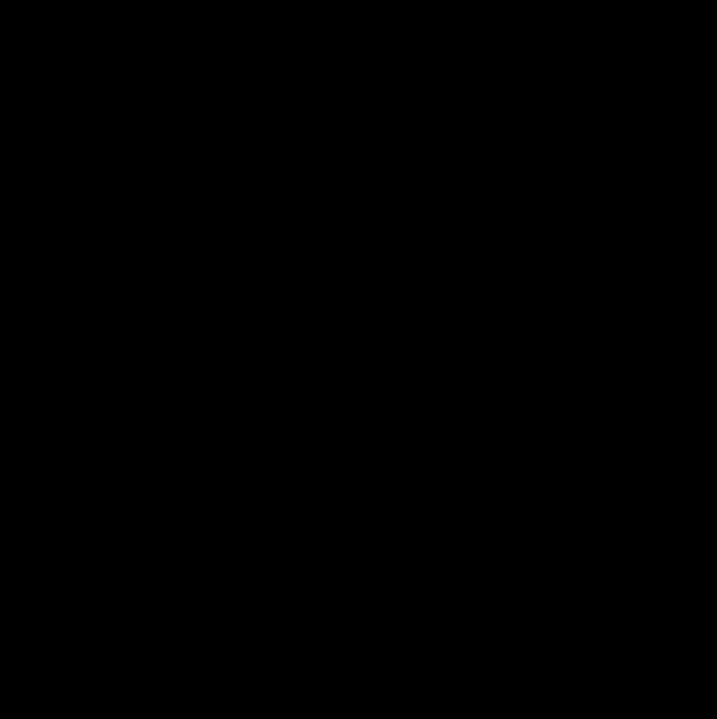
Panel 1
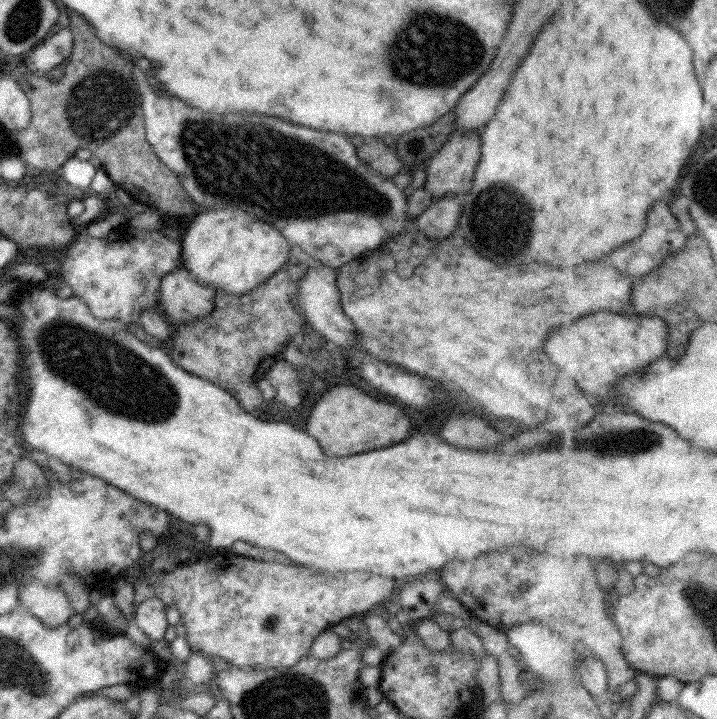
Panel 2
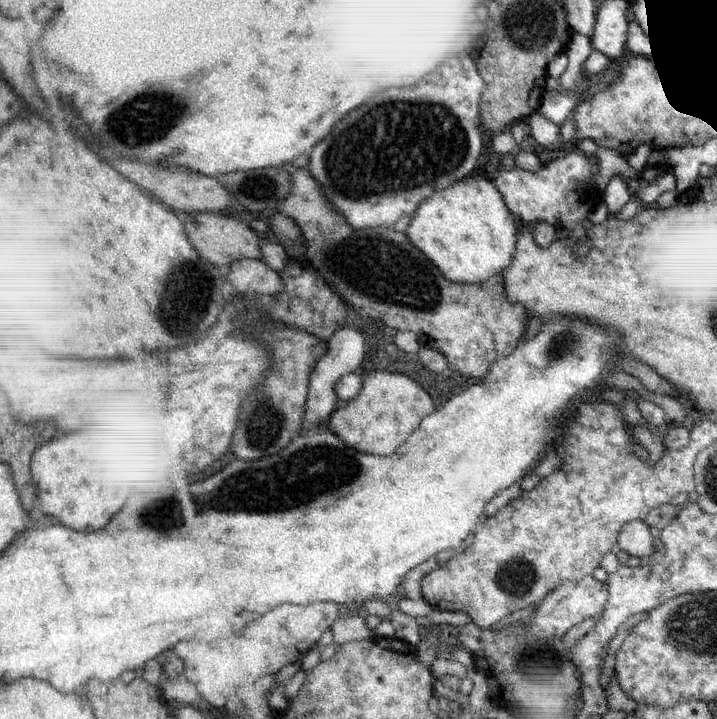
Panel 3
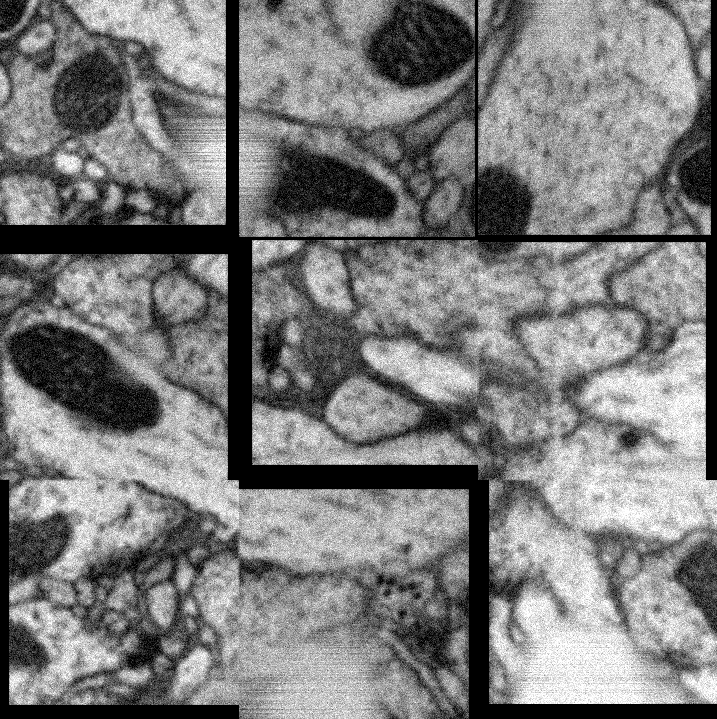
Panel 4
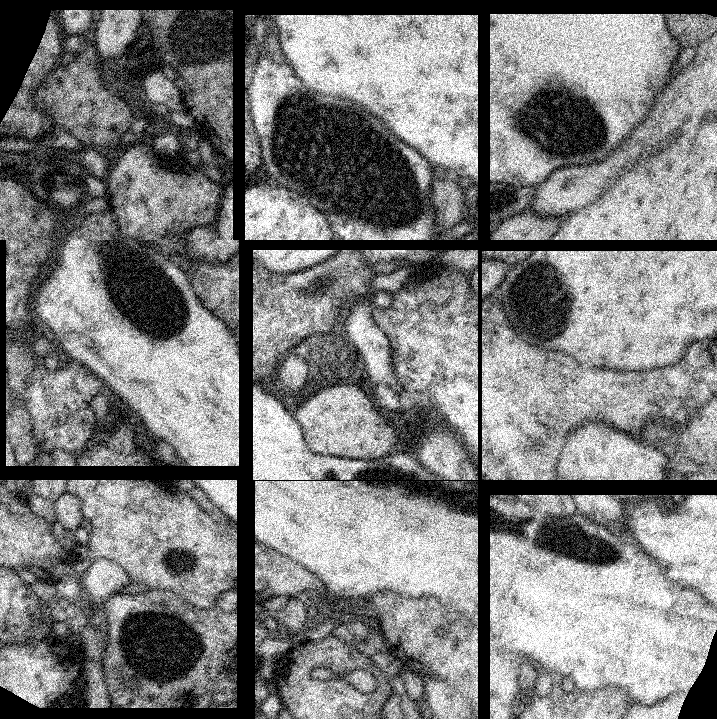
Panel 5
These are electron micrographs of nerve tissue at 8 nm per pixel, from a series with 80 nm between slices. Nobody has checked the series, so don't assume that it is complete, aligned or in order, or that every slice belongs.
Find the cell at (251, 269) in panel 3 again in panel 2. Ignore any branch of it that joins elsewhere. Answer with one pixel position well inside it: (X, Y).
(440, 221)

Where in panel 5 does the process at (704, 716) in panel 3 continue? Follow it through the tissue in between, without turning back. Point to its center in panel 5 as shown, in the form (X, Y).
(40, 680)

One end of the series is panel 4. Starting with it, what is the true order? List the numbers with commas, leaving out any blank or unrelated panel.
4, 2, 5, 3

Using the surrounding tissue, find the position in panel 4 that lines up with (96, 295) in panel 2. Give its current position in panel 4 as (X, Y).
(85, 309)

